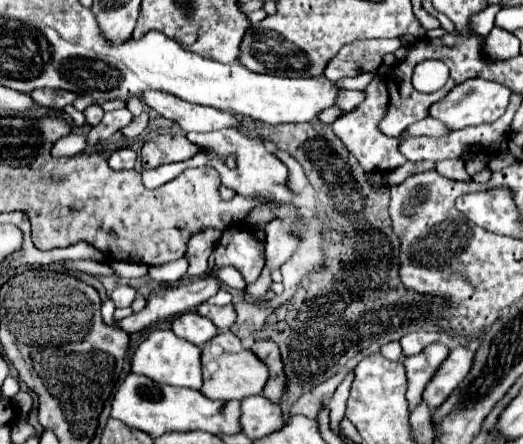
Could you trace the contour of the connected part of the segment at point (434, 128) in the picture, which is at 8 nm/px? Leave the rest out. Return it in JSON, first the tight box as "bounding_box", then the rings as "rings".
{"bounding_box":[398,117,447,141],"rings":[[[427,117],[426,119],[409,126],[401,135],[398,137],[400,141],[404,141],[409,137],[419,137],[421,135],[427,135],[429,137],[439,137],[439,135],[447,135],[447,127],[441,125],[440,121]]]}

